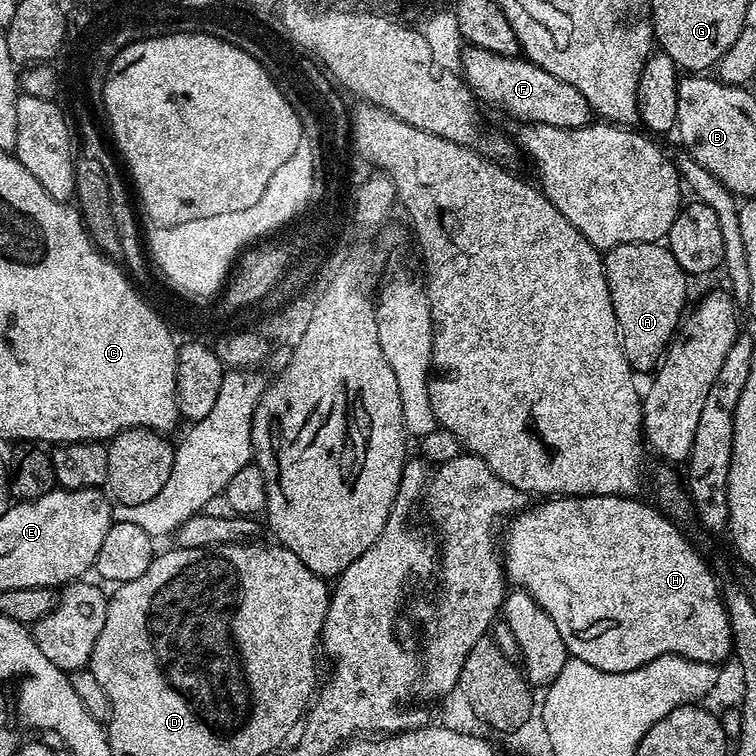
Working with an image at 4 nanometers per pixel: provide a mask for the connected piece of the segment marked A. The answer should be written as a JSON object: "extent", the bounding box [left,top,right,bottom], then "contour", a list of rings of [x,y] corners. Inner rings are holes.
{"extent":[603,243,689,373],"contour":[[[663,243],[655,244],[623,244],[607,249],[603,253],[604,273],[610,290],[610,298],[614,306],[616,321],[620,327],[620,341],[633,373],[651,373],[663,357],[682,317],[685,315],[684,299],[688,296],[689,277],[674,262],[674,254]]]}

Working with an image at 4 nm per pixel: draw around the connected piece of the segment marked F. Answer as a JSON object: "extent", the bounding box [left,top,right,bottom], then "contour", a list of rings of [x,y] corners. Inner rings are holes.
{"extent":[460,46,593,128],"contour":[[[468,46],[463,49],[460,67],[462,79],[472,89],[472,95],[477,101],[485,100],[509,112],[514,119],[524,120],[525,125],[580,128],[593,119],[593,110],[579,90],[574,90],[570,82],[562,82],[562,78],[554,78],[554,74],[546,74],[546,70],[531,64],[527,58],[490,54],[490,50]]]}

